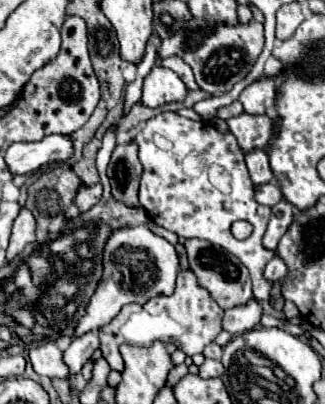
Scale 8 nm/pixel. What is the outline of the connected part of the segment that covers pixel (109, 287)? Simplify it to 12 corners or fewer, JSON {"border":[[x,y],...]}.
{"border":[[147,225],[113,229],[71,337],[129,303],[171,295],[175,247]]}

